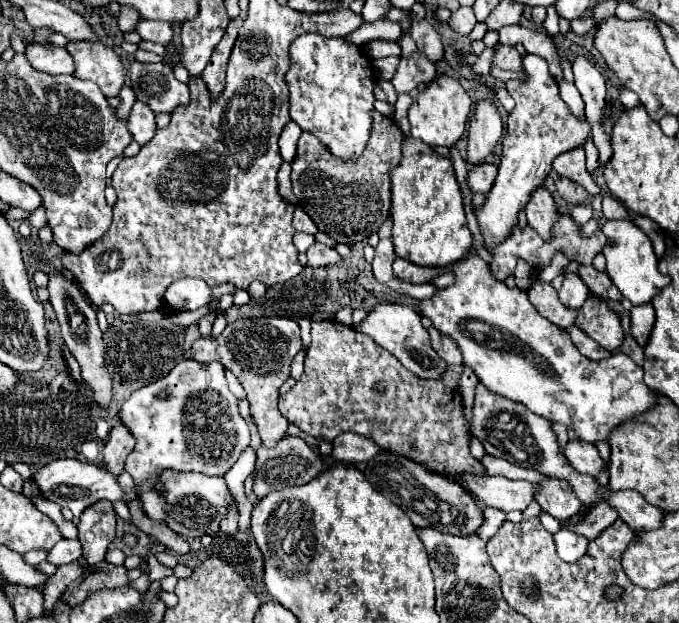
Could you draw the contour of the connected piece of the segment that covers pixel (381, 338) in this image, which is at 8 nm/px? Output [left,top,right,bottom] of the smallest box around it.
[356,303,446,379]

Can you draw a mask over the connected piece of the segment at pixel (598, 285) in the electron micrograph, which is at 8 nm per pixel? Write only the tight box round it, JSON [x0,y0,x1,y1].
[578,265,622,301]

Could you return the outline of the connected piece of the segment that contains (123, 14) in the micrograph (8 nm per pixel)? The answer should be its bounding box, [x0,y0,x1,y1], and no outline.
[118,7,140,31]

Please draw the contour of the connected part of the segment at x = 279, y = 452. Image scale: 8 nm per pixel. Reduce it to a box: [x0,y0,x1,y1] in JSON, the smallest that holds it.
[254,435,324,499]

